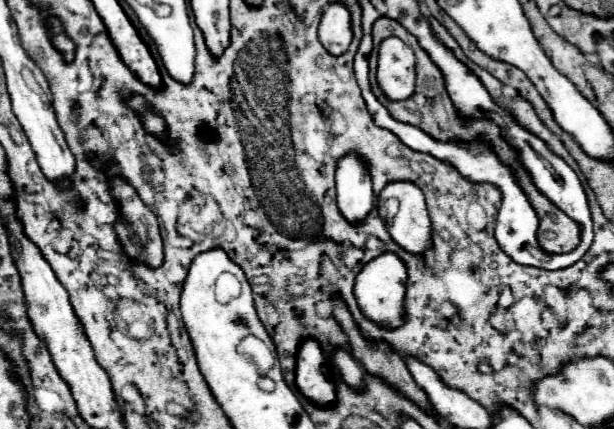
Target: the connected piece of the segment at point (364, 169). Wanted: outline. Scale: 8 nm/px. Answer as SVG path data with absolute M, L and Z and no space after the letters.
M347 153L335 171L337 205L349 223L361 223L375 205L369 163L359 153Z

